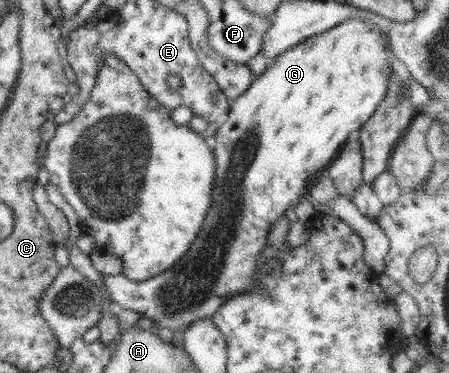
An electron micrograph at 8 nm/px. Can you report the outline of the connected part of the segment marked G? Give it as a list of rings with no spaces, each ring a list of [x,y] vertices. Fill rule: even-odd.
[[[349,19],[341,23],[338,27],[333,27],[324,33],[319,33],[318,35],[313,35],[305,39],[302,43],[296,45],[296,47],[276,57],[273,64],[267,66],[264,73],[257,76],[247,91],[231,102],[226,117],[219,122],[219,128],[216,131],[216,147],[212,149],[214,156],[216,156],[214,185],[212,185],[212,189],[214,189],[214,191],[212,191],[212,207],[210,207],[210,211],[208,211],[208,215],[206,215],[206,219],[204,219],[204,225],[202,225],[202,229],[200,229],[200,233],[198,233],[198,239],[192,242],[188,253],[184,253],[184,255],[172,265],[172,269],[159,273],[150,279],[132,281],[122,273],[114,276],[103,276],[101,274],[104,285],[110,294],[110,299],[124,307],[124,309],[140,312],[143,317],[153,319],[153,321],[157,323],[156,327],[167,327],[170,330],[184,330],[197,319],[211,317],[211,315],[216,313],[218,309],[220,309],[220,306],[231,297],[249,293],[251,289],[255,289],[255,287],[257,287],[257,279],[259,278],[256,261],[260,258],[263,248],[267,247],[266,236],[270,228],[274,227],[274,223],[276,223],[282,215],[285,215],[285,211],[289,207],[293,207],[294,203],[298,203],[298,200],[307,194],[313,177],[329,167],[330,163],[332,163],[339,154],[345,142],[364,126],[364,122],[372,117],[378,104],[384,99],[388,89],[389,77],[393,72],[392,64],[388,62],[390,51],[387,37],[385,37],[386,34],[387,33],[381,31],[379,25],[375,25],[375,23],[369,23],[369,21],[365,21],[365,19]]]

